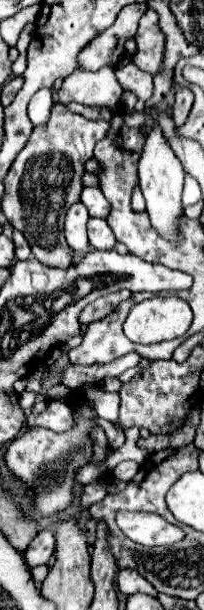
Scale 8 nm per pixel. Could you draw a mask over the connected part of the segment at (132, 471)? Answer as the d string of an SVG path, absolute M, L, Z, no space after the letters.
M123 461L113 470L113 476L118 480L128 483L137 474L140 467L135 461Z

